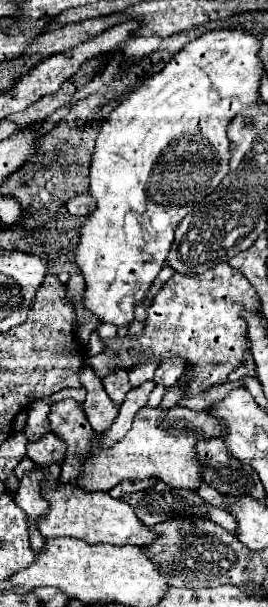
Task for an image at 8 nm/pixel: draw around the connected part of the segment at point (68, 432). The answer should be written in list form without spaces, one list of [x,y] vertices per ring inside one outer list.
[[[63,399],[51,405],[49,411],[51,431],[67,445],[65,459],[61,463],[61,481],[71,481],[81,471],[83,457],[93,441],[93,429],[83,413],[83,405],[75,399]]]

